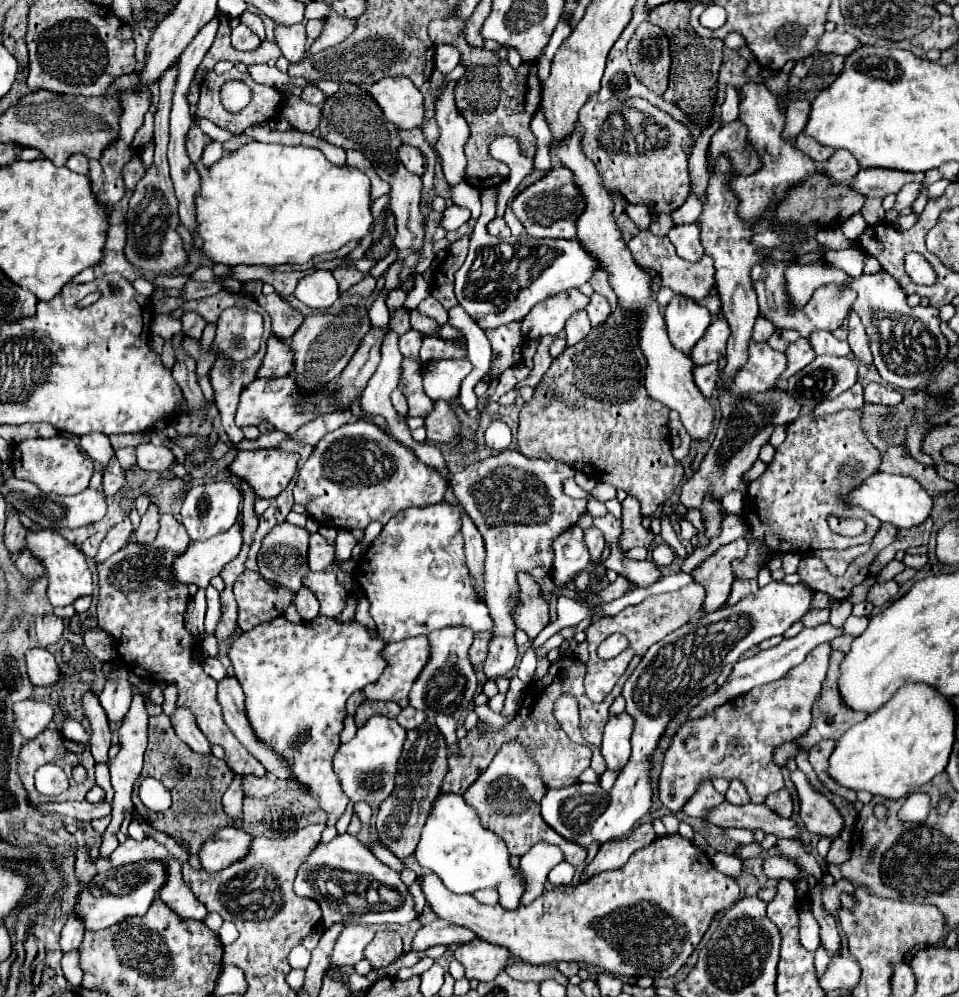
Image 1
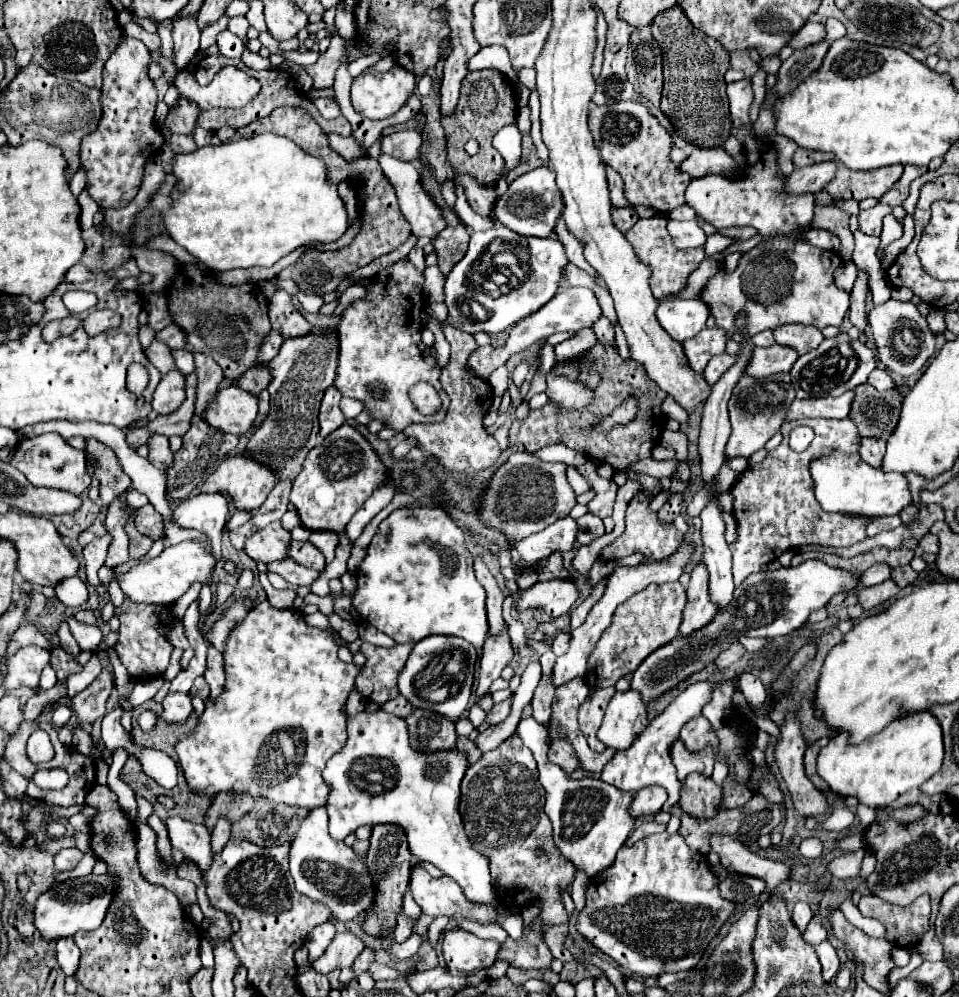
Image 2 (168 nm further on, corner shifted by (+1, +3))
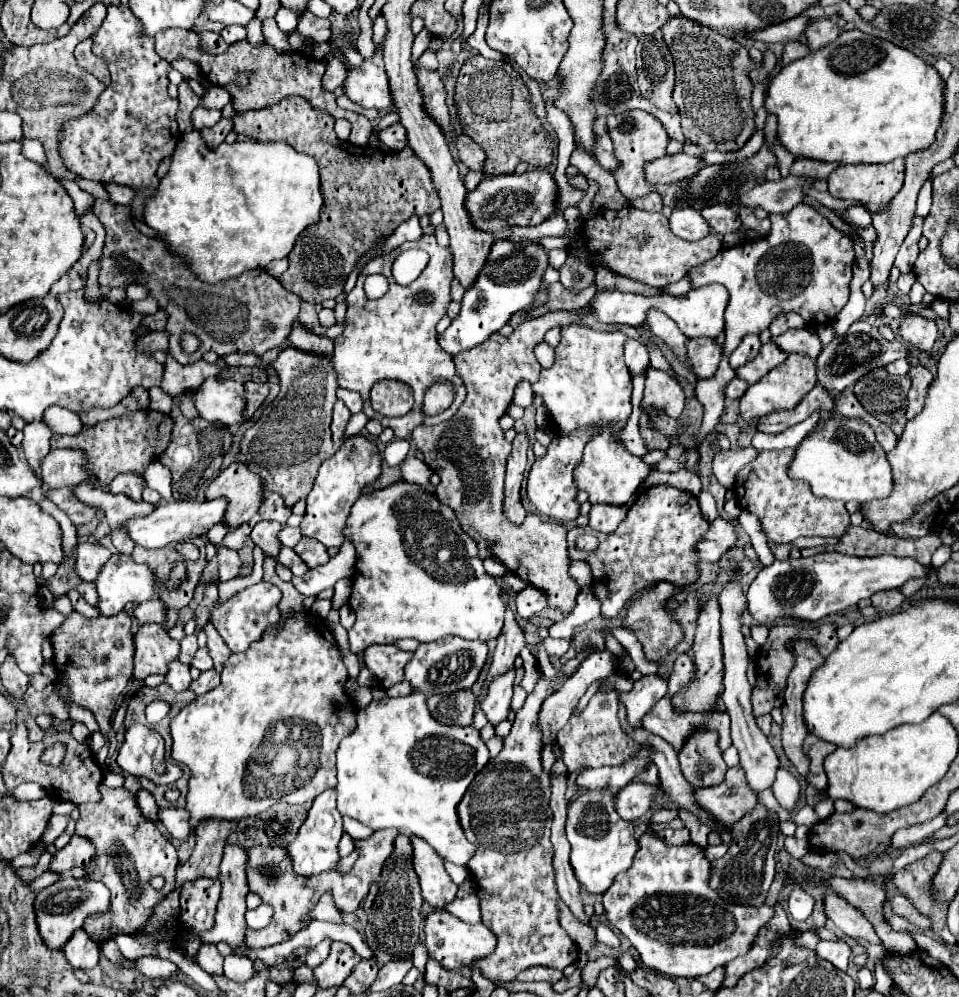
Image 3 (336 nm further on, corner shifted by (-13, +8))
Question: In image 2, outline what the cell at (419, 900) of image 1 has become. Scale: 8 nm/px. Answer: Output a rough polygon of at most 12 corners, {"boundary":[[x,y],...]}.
{"boundary":[[398,913],[394,929],[396,942],[404,942],[412,934],[417,919]]}

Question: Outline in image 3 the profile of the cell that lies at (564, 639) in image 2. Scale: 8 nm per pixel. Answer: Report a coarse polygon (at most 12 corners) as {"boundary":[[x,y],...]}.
{"boundary":[[546,637],[542,641],[548,657],[562,657],[568,641]]}

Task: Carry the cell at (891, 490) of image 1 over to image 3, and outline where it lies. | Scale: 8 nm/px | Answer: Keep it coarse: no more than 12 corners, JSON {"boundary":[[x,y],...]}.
{"boundary":[[828,419],[794,449],[792,479],[824,499],[888,497],[872,427]]}

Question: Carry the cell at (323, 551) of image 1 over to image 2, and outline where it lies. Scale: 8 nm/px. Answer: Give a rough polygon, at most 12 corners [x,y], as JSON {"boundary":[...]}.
{"boundary":[[292,542],[290,558],[322,572],[324,554],[312,542]]}

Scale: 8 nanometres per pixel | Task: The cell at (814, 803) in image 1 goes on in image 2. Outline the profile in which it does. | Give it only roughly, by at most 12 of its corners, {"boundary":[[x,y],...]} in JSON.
{"boundary":[[786,716],[776,764],[796,812],[824,814],[826,796],[804,772],[800,724]]}

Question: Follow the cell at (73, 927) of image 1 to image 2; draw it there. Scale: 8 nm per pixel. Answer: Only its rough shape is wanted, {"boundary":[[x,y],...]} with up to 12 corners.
{"boundary":[[70,936],[56,940],[64,974],[76,972],[80,950]]}

